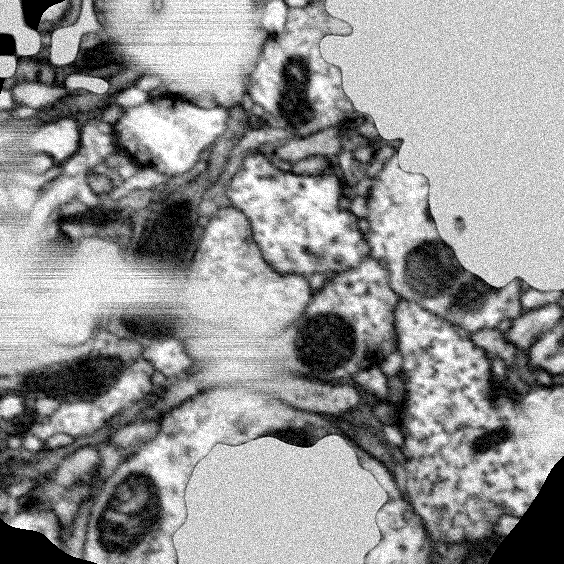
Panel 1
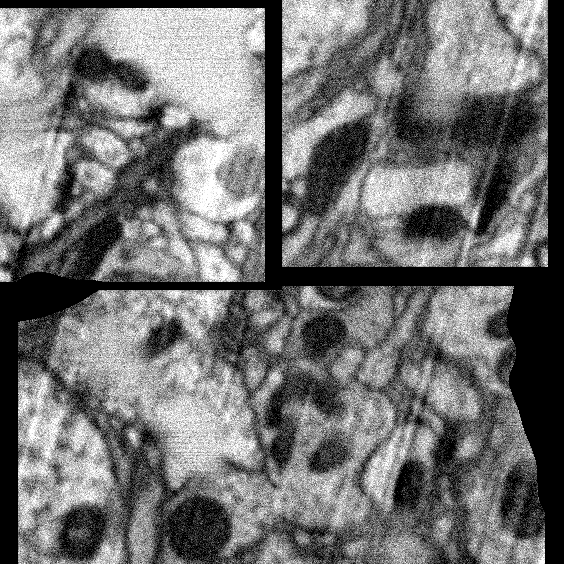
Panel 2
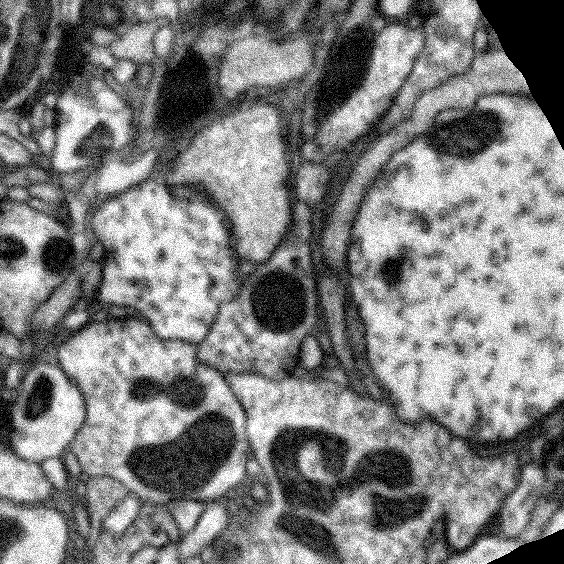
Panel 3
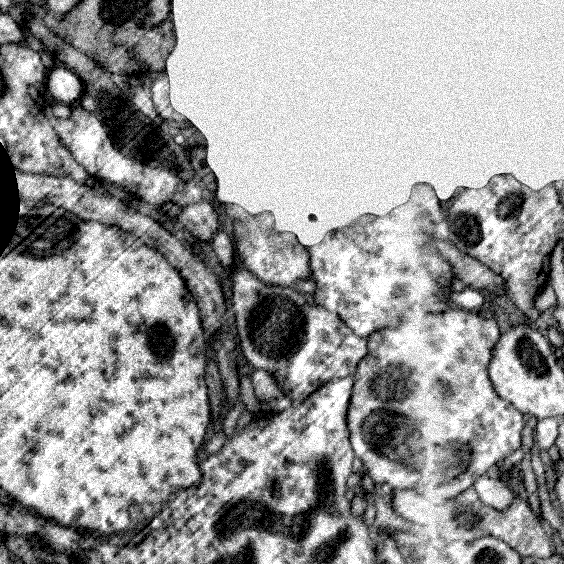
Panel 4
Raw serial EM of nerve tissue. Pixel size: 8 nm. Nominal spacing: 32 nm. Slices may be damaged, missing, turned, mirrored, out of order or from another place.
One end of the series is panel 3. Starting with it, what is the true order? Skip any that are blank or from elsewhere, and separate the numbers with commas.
3, 4, 2, 1

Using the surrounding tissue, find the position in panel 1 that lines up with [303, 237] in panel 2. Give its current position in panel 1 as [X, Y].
[0, 384]

